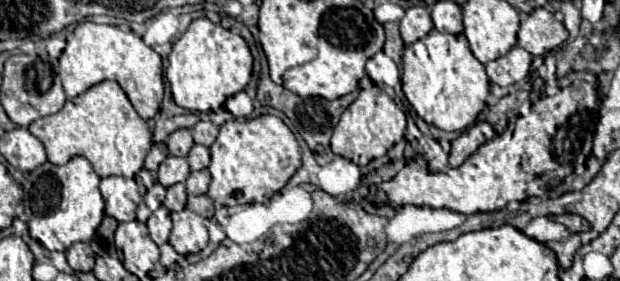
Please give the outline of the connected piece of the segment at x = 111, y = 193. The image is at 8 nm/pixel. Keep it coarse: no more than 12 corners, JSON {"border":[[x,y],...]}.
{"border":[[132,178],[100,182],[106,214],[118,222],[136,218],[142,196]]}

